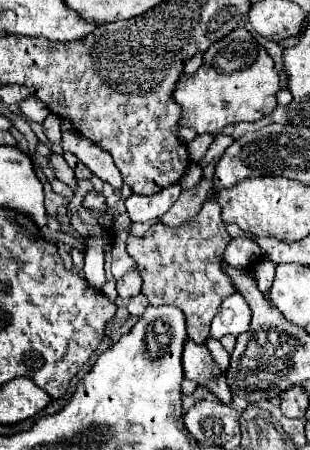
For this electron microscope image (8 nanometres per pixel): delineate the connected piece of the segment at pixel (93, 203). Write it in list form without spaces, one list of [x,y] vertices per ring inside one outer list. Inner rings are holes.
[[[92,189],[92,191],[88,191],[88,193],[84,195],[82,205],[86,205],[86,207],[92,209],[92,211],[104,211],[104,209],[106,209],[106,199],[104,199],[102,193],[98,193],[98,191]]]

